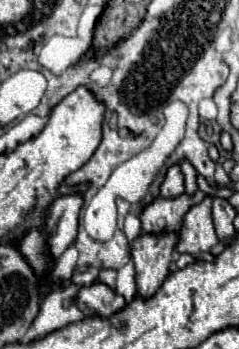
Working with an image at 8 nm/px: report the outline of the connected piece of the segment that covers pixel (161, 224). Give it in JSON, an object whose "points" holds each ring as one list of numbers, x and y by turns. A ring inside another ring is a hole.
{"points":[[196,191,194,197,180,195,178,199,156,199,140,215,144,233,176,233,180,237,180,225,184,213,194,203,200,203,204,197,202,191]]}

